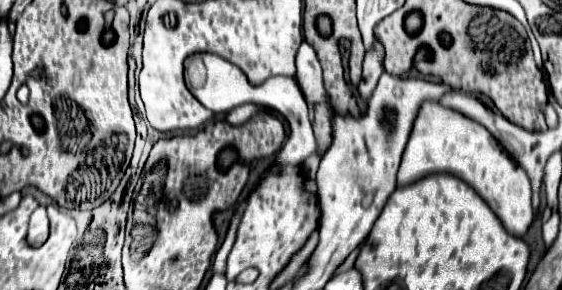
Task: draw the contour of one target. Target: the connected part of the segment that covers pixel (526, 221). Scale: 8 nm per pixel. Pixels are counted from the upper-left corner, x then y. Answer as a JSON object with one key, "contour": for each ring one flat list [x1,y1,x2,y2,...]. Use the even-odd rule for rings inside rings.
{"contour":[[427,100,415,118,407,148,403,152,397,174,399,186,407,186,427,174,445,172,467,182,499,216,505,230,513,236,523,236,533,222,531,182,525,170,509,158,505,148,479,122,463,116,457,110,445,108,439,100]]}

